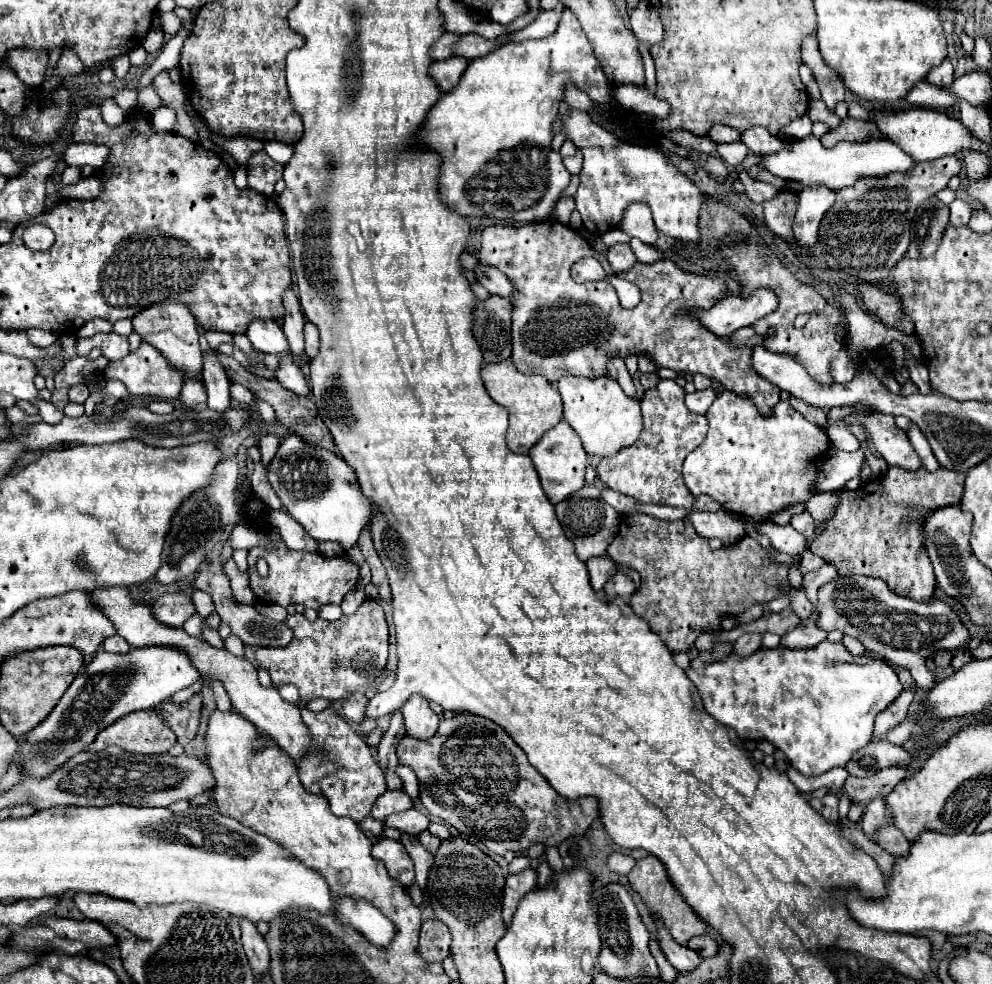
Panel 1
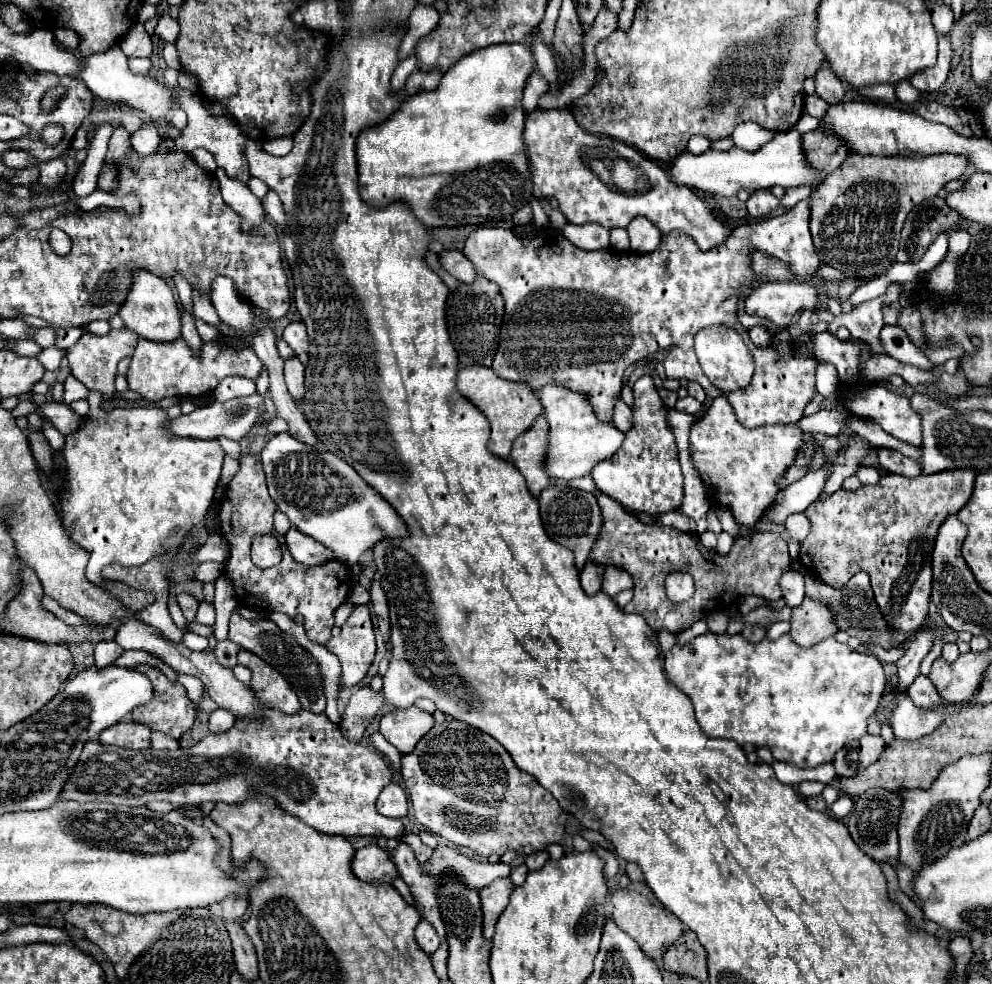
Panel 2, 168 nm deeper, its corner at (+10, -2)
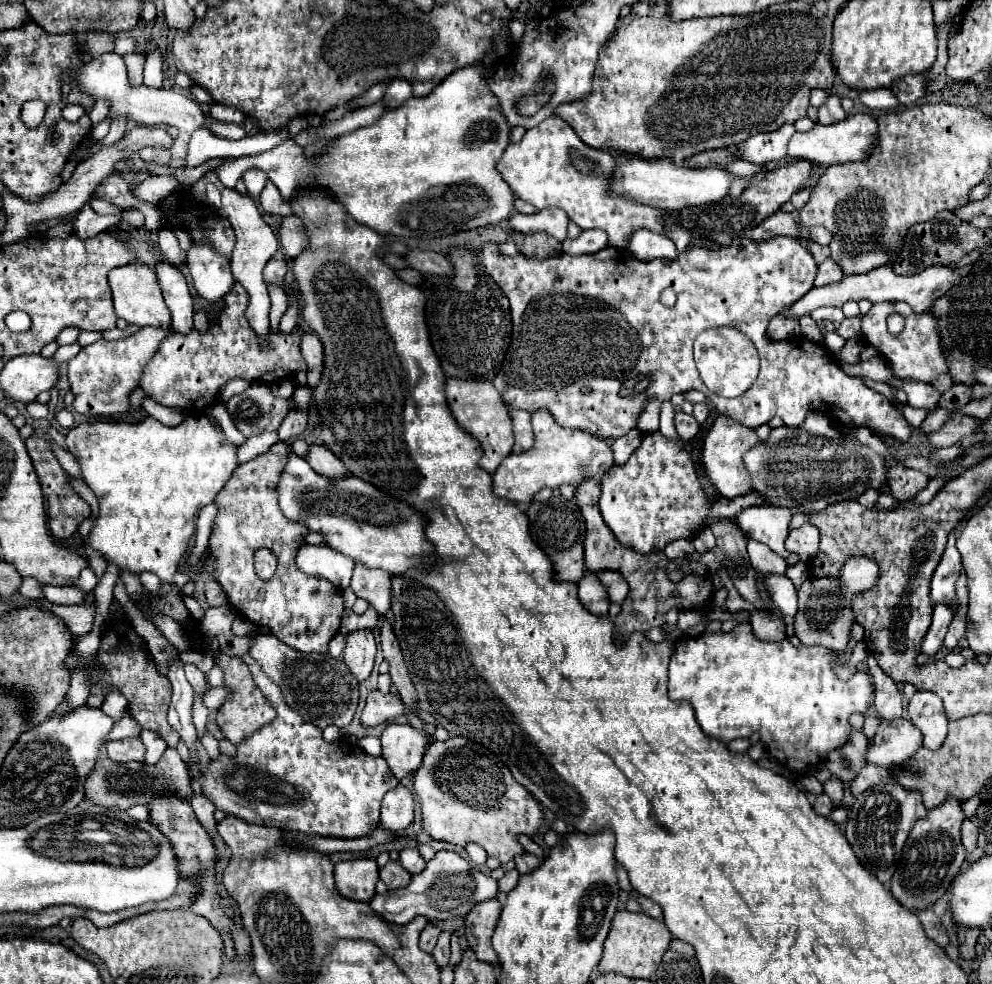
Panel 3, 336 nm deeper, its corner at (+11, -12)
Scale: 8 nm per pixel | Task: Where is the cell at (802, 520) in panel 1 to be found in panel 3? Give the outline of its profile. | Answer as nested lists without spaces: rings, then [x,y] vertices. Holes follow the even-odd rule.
[[[805,522],[801,528],[789,532],[785,548],[799,554],[801,560],[807,564],[819,552],[819,530],[813,524]]]

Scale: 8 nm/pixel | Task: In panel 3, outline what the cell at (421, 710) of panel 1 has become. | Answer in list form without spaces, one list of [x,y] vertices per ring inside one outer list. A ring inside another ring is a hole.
[[[389,724],[381,734],[383,758],[397,780],[415,772],[423,764],[425,732],[411,724]]]

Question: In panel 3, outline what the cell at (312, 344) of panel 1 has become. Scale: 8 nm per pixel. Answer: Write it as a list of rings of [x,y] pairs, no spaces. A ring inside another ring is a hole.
[[[305,332],[301,340],[301,354],[309,364],[307,370],[307,384],[311,388],[317,386],[317,380],[321,380],[321,364],[323,364],[323,348],[321,338],[315,332]]]

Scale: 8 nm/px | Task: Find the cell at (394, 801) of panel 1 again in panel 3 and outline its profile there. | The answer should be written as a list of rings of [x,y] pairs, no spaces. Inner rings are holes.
[[[397,786],[389,790],[381,804],[381,826],[391,832],[401,832],[413,822],[415,800],[411,790],[405,786]]]

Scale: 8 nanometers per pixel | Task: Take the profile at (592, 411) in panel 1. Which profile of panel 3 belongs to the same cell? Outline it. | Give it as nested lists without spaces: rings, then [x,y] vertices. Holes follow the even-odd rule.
[[[547,410],[533,412],[531,418],[535,442],[531,450],[509,454],[493,474],[493,494],[511,502],[529,502],[541,488],[559,488],[561,484],[579,486],[585,478],[601,478],[613,466],[613,450],[605,440],[573,428],[561,428]]]

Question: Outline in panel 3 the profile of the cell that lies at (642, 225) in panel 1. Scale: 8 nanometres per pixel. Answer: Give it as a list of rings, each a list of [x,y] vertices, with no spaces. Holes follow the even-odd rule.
[[[637,230],[629,242],[629,250],[637,260],[649,262],[655,258],[661,260],[675,260],[679,256],[673,240],[669,240],[665,234],[651,232],[651,230]]]

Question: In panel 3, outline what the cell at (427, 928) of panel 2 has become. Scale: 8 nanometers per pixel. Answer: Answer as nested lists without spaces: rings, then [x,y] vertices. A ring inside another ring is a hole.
[[[427,922],[427,928],[421,932],[421,938],[419,938],[419,948],[431,954],[433,948],[435,948],[435,944],[437,944],[439,934],[441,934],[441,928],[435,926],[433,922]]]

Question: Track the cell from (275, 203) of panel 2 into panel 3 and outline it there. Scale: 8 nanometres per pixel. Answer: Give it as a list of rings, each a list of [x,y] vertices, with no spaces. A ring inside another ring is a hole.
[[[297,216],[283,218],[279,234],[281,234],[279,242],[285,248],[285,254],[289,260],[295,260],[301,252],[305,252],[309,248],[309,234],[303,226],[303,220]]]

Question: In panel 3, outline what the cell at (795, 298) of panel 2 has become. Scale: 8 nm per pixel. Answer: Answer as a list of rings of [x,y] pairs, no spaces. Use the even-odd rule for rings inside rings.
[[[881,266],[881,268],[873,268],[873,272],[865,272],[865,274],[855,274],[855,276],[845,276],[841,282],[837,284],[827,284],[823,288],[811,288],[807,296],[803,296],[801,300],[797,300],[795,304],[791,304],[789,308],[783,310],[783,314],[789,314],[793,318],[801,318],[803,314],[811,314],[815,308],[819,306],[837,306],[841,308],[847,300],[869,300],[869,302],[889,302],[889,300],[901,300],[907,302],[913,312],[923,314],[927,312],[933,302],[941,296],[945,296],[953,286],[957,286],[963,280],[963,276],[957,272],[957,268],[953,266],[931,266],[925,268],[919,274],[913,276],[901,276],[893,272],[893,266]]]

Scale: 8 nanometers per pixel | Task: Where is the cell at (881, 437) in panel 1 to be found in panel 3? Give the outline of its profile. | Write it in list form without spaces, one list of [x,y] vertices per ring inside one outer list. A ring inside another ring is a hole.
[[[895,464],[889,468],[889,490],[891,490],[891,496],[899,502],[913,500],[915,494],[929,484],[929,480],[931,478],[925,476],[923,472],[903,468],[901,464]]]

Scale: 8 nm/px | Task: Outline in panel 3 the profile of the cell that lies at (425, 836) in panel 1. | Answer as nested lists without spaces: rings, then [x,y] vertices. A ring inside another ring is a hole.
[[[405,848],[401,852],[401,856],[399,856],[399,862],[409,874],[417,874],[417,872],[421,872],[425,868],[425,860],[421,858],[417,848]]]

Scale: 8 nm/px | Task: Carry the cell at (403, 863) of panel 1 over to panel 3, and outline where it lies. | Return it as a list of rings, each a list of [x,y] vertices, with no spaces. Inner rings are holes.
[[[359,858],[335,864],[335,888],[343,898],[369,902],[379,880],[377,862],[373,858]]]

